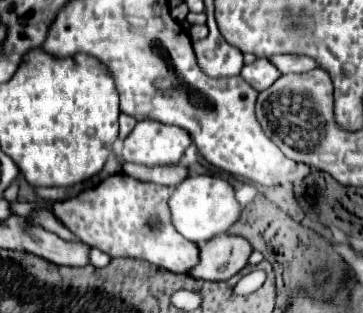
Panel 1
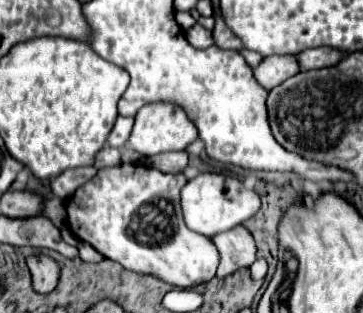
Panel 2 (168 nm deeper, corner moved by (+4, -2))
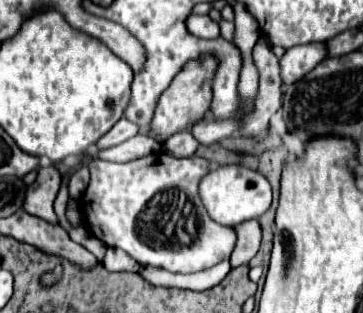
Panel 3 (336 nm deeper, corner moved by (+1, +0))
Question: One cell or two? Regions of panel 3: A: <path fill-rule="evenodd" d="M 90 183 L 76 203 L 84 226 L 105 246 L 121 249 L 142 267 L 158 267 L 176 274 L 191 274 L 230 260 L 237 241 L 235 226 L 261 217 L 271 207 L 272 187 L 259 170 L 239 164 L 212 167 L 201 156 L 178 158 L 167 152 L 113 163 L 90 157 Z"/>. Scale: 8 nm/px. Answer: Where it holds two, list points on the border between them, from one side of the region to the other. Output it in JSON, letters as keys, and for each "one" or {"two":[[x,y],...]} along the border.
{"A":{"two":[[211,166],[209,172],[198,184],[199,197],[205,210],[215,221],[234,228]]}}

